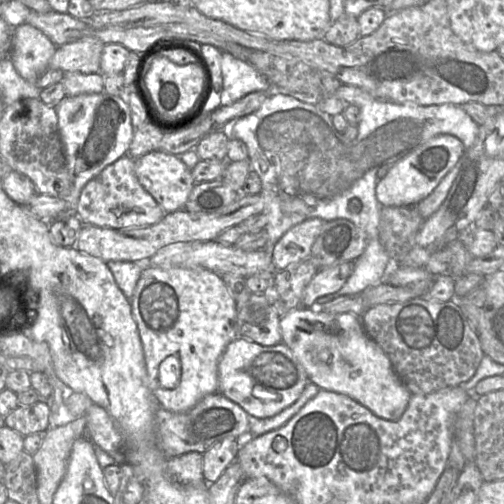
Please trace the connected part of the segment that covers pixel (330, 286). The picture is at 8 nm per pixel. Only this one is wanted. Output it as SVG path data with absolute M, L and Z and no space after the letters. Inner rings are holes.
M344 262L321 269L307 285L301 307L310 308L323 296L337 292L347 281L354 267L354 262Z

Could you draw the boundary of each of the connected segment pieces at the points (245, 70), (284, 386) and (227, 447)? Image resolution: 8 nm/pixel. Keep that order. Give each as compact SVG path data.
M223 52L223 105L232 104L258 91L272 91L272 83L248 62Z
M239 337L226 347L218 363L218 392L259 419L273 417L292 405L308 382L303 366L283 342L263 346Z
M226 437L203 453L203 475L207 483L213 483L221 477L227 467L236 460L238 450L238 439Z

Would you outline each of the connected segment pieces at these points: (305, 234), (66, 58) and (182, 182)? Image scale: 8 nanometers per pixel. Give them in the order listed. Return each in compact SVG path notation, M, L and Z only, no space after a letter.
M311 218L288 230L271 248L273 270L282 271L308 258L325 223L320 218Z
M83 38L59 46L49 62L48 69L58 69L65 73L99 73L104 45L96 38Z
M151 151L135 159L135 173L144 189L166 213L184 209L195 186L191 169L179 156Z

